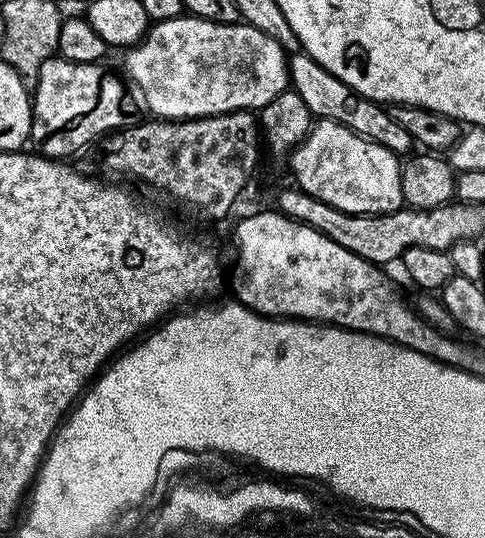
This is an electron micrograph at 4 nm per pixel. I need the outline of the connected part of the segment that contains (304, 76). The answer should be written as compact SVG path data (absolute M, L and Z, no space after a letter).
M296 52L289 57L288 77L291 89L302 98L303 103L312 113L313 119L342 124L353 130L358 136L362 136L374 144L382 144L382 148L394 152L397 156L408 156L413 153L414 143L410 132L405 132L389 116L387 109L381 103L364 98L346 84L342 84L342 80L338 80L338 76L326 72L326 68L322 68L322 64L315 62L309 54Z

